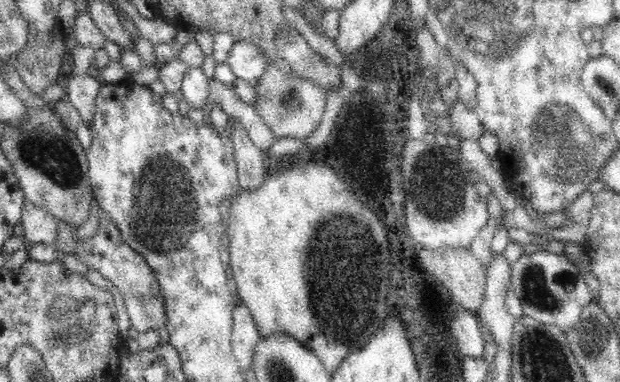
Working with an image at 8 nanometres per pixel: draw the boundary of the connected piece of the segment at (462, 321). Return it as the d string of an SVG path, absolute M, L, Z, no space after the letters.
M459 308L457 318L453 320L451 325L451 333L457 339L461 354L464 354L465 357L482 359L485 354L486 341L483 340L481 332L479 332L475 314Z

